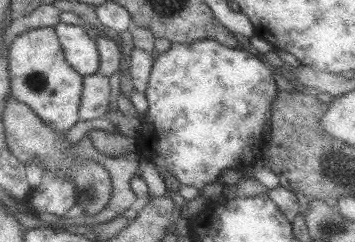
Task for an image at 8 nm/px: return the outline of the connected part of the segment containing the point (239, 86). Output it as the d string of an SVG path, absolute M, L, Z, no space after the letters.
M210 38L197 39L189 44L173 43L170 50L160 53L151 71L146 90L148 100L147 114L142 119L154 122L158 138L176 138L176 140L158 140L158 152L162 154L180 154L180 156L154 156L145 150L146 159L165 176L170 172L181 184L194 186L202 194L206 184L220 180L221 170L226 168L246 170L260 158L265 145L263 130L271 113L271 106L278 89L273 78L273 68L264 58L254 56L244 49L230 48Z

